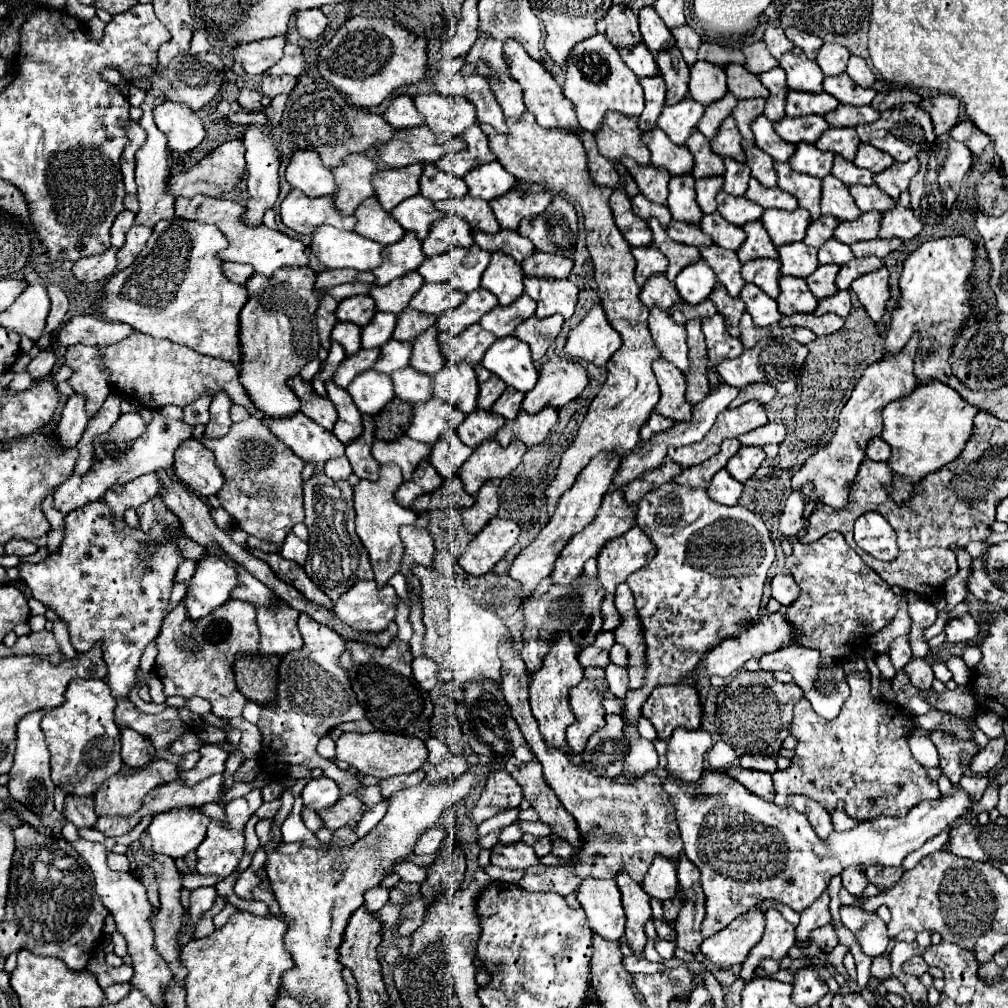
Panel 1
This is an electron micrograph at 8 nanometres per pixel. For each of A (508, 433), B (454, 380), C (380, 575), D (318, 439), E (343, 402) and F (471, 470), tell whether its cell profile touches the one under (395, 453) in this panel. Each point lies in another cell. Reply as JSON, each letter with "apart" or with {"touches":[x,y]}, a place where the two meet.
{"A":"apart","B":"apart","C":{"touches":[396,466]},"D":"apart","E":"apart","F":"apart"}

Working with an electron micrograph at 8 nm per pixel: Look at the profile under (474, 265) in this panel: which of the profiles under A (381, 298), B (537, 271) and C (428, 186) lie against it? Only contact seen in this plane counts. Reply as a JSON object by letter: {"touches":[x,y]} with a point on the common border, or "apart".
{"A":{"touches":[421,276]},"B":"apart","C":"apart"}

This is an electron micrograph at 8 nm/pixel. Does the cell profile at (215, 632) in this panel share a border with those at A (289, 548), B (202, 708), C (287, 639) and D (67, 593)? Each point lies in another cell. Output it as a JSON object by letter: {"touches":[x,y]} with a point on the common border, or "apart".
{"A":"apart","B":{"touches":[203,699]},"C":{"touches":[259,630]},"D":{"touches":[161,625]}}

